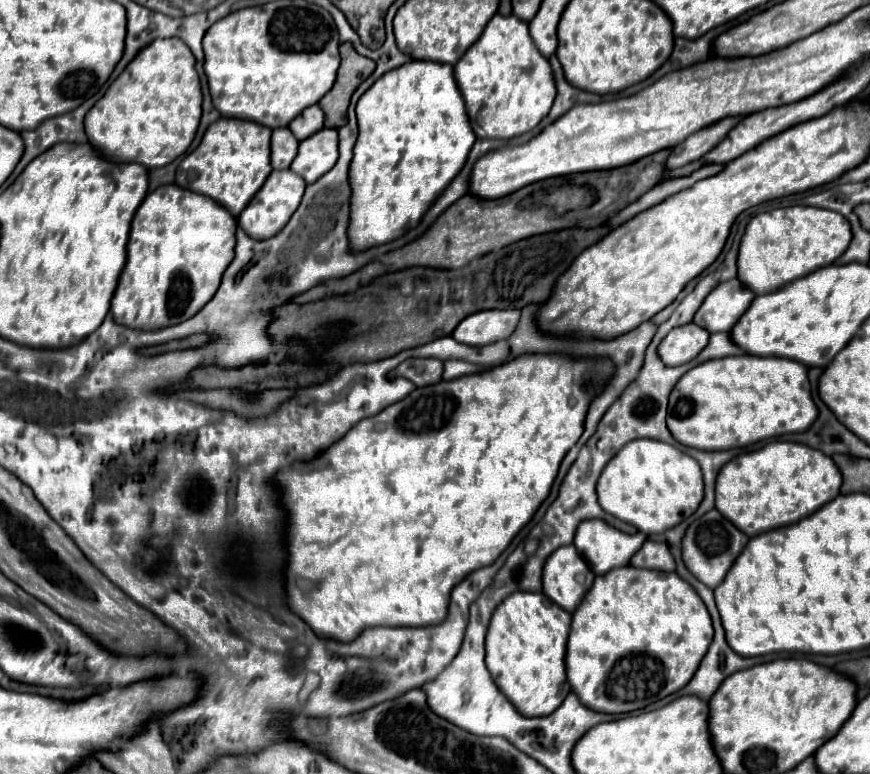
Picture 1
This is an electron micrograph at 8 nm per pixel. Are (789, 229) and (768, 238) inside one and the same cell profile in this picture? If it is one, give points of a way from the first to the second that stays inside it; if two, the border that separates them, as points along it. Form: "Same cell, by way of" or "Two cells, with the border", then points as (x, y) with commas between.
Same cell, by way of (779, 227)

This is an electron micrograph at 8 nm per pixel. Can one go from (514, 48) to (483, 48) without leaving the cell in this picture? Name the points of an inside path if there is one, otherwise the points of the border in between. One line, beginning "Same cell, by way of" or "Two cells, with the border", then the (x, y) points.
Same cell, by way of (498, 45)

